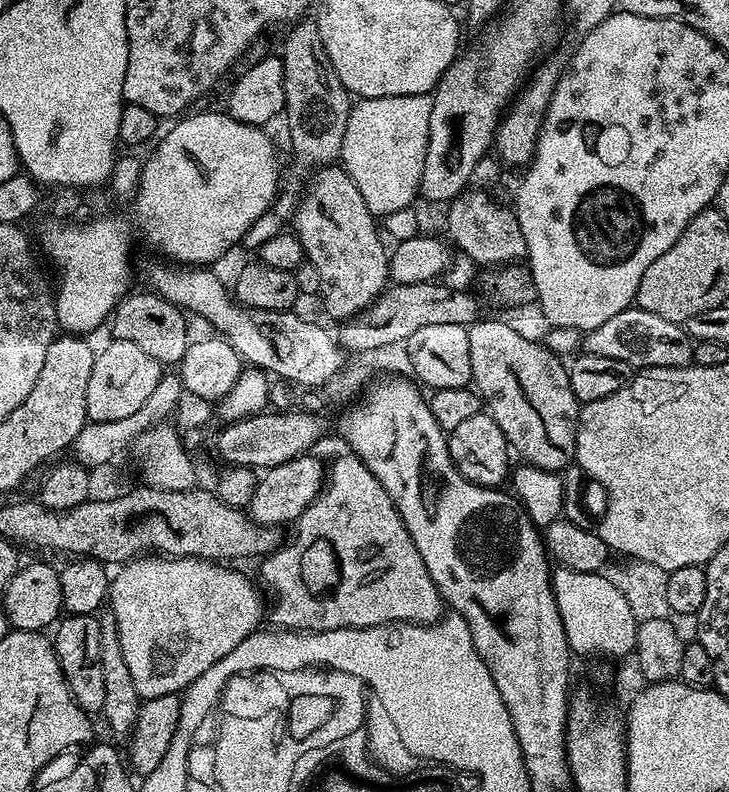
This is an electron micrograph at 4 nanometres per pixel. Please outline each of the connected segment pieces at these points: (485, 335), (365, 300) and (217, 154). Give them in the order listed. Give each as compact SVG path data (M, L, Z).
M481 318L468 328L470 338L470 366L472 384L479 392L483 407L498 422L498 430L508 440L508 447L521 456L524 464L532 464L547 472L563 473L576 459L576 422L580 418L581 403L570 390L570 378L565 361L543 343L523 336L516 328L500 320Z
M325 166L315 173L316 176L308 184L304 196L297 203L294 213L294 233L301 242L307 263L318 270L320 283L319 299L324 300L324 308L336 319L343 322L349 316L356 316L364 308L370 307L380 293L390 284L390 252L384 249L380 241L381 229L377 217L362 202L362 194L358 194L358 186L350 178L350 174L340 166Z
M220 110L220 112L195 112L193 111L191 114L177 119L173 123L177 124L164 137L162 137L163 135L159 137L159 140L161 139L160 145L153 150L152 157L143 161L140 170L140 184L136 187L134 193L136 220L140 223L140 228L144 231L145 238L164 255L161 257L167 258L180 266L212 266L215 260L222 259L235 244L239 245L243 241L246 230L250 230L252 223L275 202L282 188L282 185L280 185L280 160L276 157L276 148L272 145L271 138L264 133L267 131L263 127L247 124L246 122L238 122L224 110Z

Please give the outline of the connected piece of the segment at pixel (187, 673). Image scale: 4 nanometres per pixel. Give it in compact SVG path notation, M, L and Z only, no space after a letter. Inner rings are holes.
M145 554L128 561L117 571L120 572L117 576L115 573L111 577L110 611L116 615L116 621L118 622L118 638L122 642L122 658L126 658L126 666L130 666L130 675L134 678L134 686L141 698L149 700L159 696L174 696L183 693L184 689L190 686L190 682L194 682L194 678L199 678L204 671L210 670L210 666L214 666L214 662L218 662L218 658L226 658L226 654L230 654L230 650L234 650L234 646L238 646L238 642L242 642L242 638L246 638L263 625L260 623L266 620L265 597L262 595L261 589L254 583L254 580L254 585L252 585L251 578L243 576L236 568L239 567L225 566L223 563L214 560L200 560L197 556Z

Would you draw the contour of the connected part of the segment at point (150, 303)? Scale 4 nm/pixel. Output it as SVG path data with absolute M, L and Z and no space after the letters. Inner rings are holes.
M143 290L125 295L116 304L110 317L112 324L112 340L122 342L134 342L134 346L139 346L150 358L154 358L162 366L179 365L182 354L186 354L190 343L188 336L188 320L183 308L176 304L171 304L166 298L162 298L157 292Z

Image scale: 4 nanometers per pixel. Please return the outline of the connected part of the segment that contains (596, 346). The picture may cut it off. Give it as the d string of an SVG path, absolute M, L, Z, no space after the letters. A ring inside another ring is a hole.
M639 306L622 310L614 318L602 322L593 332L587 333L582 340L584 352L602 354L602 358L618 358L633 370L642 368L686 368L692 364L694 341L681 325L666 322L658 314L650 314Z

